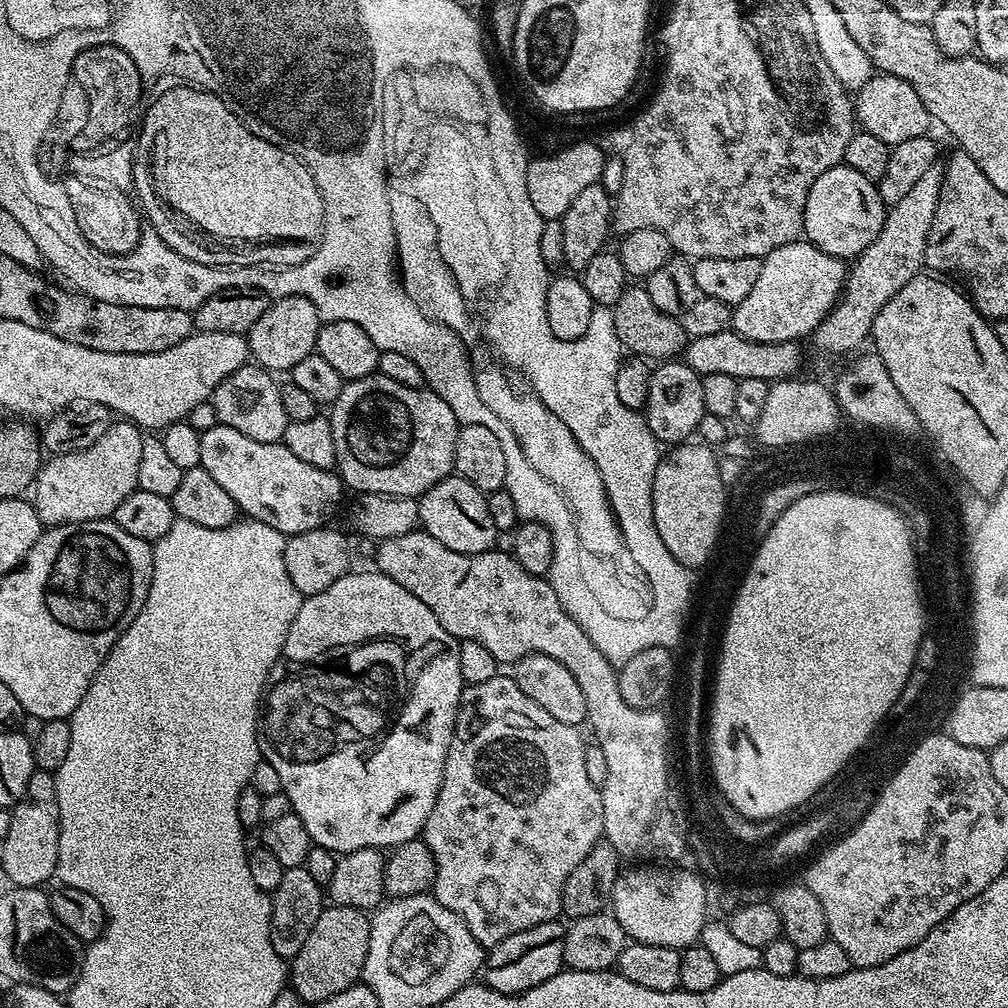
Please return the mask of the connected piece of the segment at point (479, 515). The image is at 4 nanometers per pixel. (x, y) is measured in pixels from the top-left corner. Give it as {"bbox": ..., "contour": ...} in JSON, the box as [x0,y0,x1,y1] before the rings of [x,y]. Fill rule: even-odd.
{"bbox":[418,474,498,556],"contour":[[[455,474],[448,476],[442,482],[430,486],[430,490],[420,495],[418,501],[419,527],[430,534],[430,538],[438,538],[442,546],[467,556],[490,552],[497,547],[498,533],[490,519],[490,510],[486,510],[488,497],[470,486],[466,478]]]}

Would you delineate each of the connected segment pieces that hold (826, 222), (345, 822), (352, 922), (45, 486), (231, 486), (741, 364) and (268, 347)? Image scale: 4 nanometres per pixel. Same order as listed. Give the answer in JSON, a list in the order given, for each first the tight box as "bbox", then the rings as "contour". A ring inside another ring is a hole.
[{"bbox":[803,162,886,258],"contour":[[[841,162],[826,170],[826,174],[822,174],[814,186],[810,186],[804,211],[803,235],[807,243],[821,248],[826,254],[855,258],[878,237],[885,213],[886,205],[880,197],[879,187],[873,181],[862,178],[858,170]]]},{"bbox":[256,570,466,854],"contour":[[[375,570],[349,571],[348,575],[338,578],[334,586],[326,586],[326,590],[301,599],[298,614],[286,634],[282,658],[276,662],[274,679],[262,697],[256,741],[260,744],[261,757],[278,770],[281,789],[289,796],[292,811],[302,818],[313,844],[321,844],[337,854],[363,848],[391,850],[423,833],[424,823],[440,789],[452,732],[456,728],[456,715],[460,713],[460,696],[466,687],[462,669],[458,666],[459,649],[456,637],[441,626],[438,618],[434,618],[410,590],[402,590],[398,582]]]},{"bbox":[290,906,374,1006],"contour":[[[326,906],[318,914],[318,922],[310,929],[306,942],[302,942],[302,950],[290,962],[290,988],[297,993],[305,1005],[314,1006],[326,998],[334,998],[334,994],[342,994],[350,985],[357,983],[365,975],[366,965],[370,957],[370,934],[374,924],[368,921],[369,913],[363,908],[350,906]]]},{"bbox":[34,421,145,525],"contour":[[[132,421],[109,423],[102,438],[84,450],[53,455],[40,469],[34,485],[34,503],[41,525],[81,524],[107,520],[113,510],[131,492],[137,491],[138,462],[145,433]]]},{"bbox":[200,422,342,538],"contour":[[[219,422],[212,429],[200,433],[200,441],[202,442],[200,467],[205,468],[210,478],[214,478],[214,482],[218,482],[218,486],[222,486],[226,494],[230,494],[230,498],[234,498],[237,509],[245,517],[278,530],[285,538],[302,534],[306,530],[325,527],[340,504],[342,481],[339,475],[326,468],[310,466],[310,462],[302,462],[302,458],[290,454],[290,450],[282,442],[279,444],[254,442],[254,438],[246,438],[246,434],[238,434],[238,430]]]},{"bbox":[682,330,801,382],"contour":[[[725,330],[718,334],[706,334],[703,338],[691,337],[684,346],[682,360],[702,377],[710,374],[730,374],[730,378],[736,381],[762,378],[775,382],[787,380],[799,373],[796,371],[800,368],[800,347],[801,345],[794,340],[763,344],[742,338],[737,332]]]},{"bbox":[246,296,321,374],"contour":[[[283,296],[281,300],[272,300],[266,314],[262,314],[262,318],[258,318],[258,322],[254,322],[252,329],[246,333],[251,359],[273,374],[291,373],[302,358],[315,353],[321,323],[318,310],[314,310],[314,302],[305,296]]]}]

